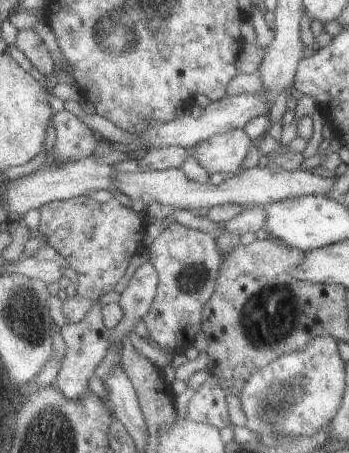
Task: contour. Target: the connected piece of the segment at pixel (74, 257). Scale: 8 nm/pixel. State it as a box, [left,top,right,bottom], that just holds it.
[39,195,147,323]

